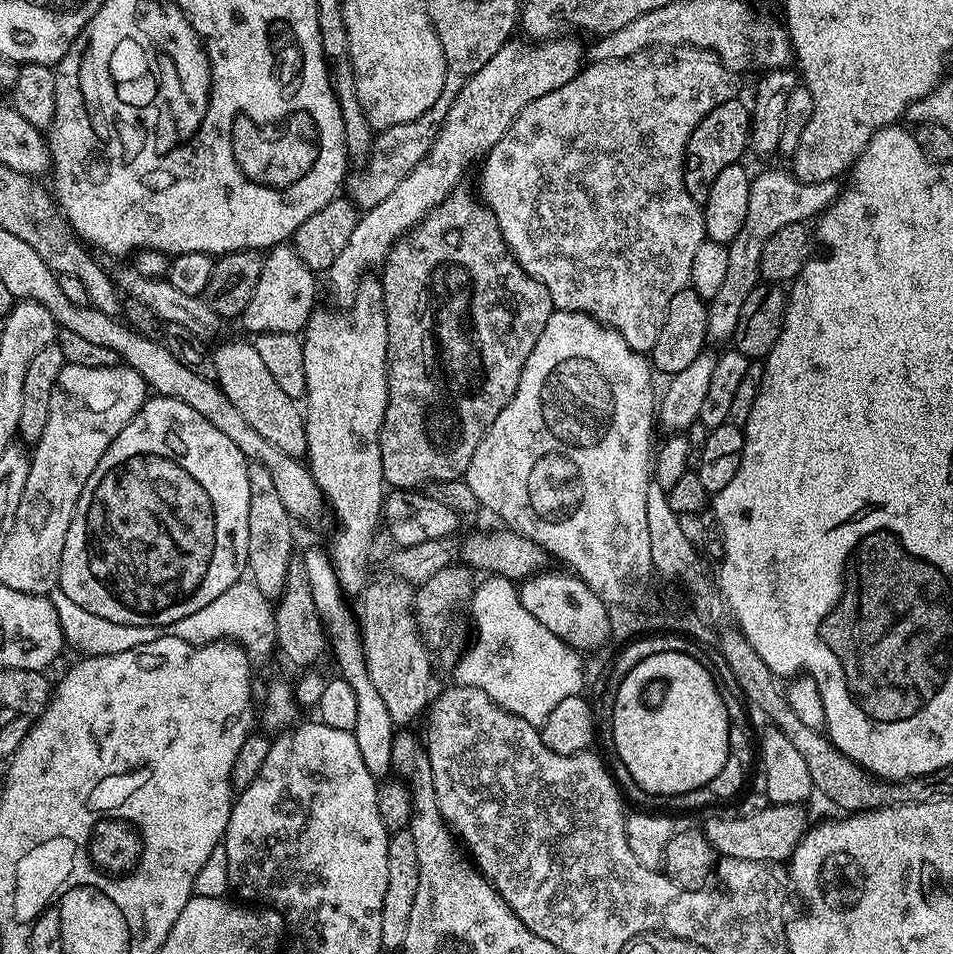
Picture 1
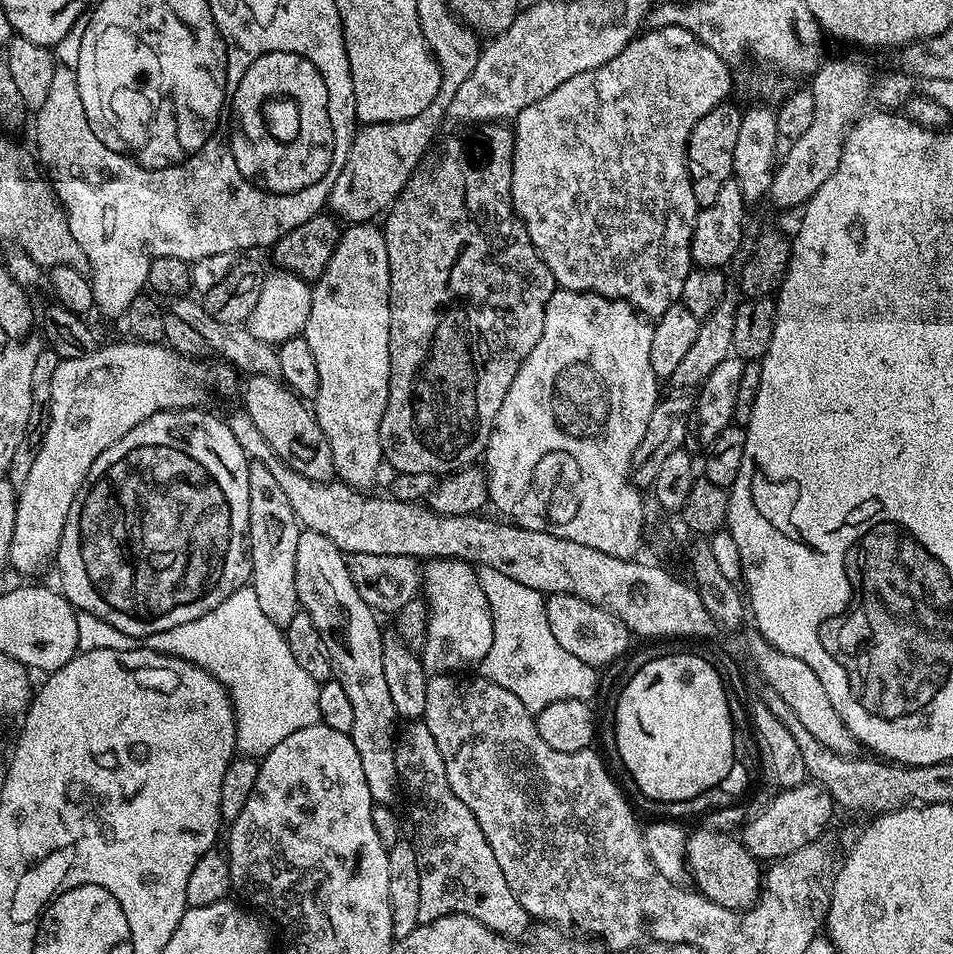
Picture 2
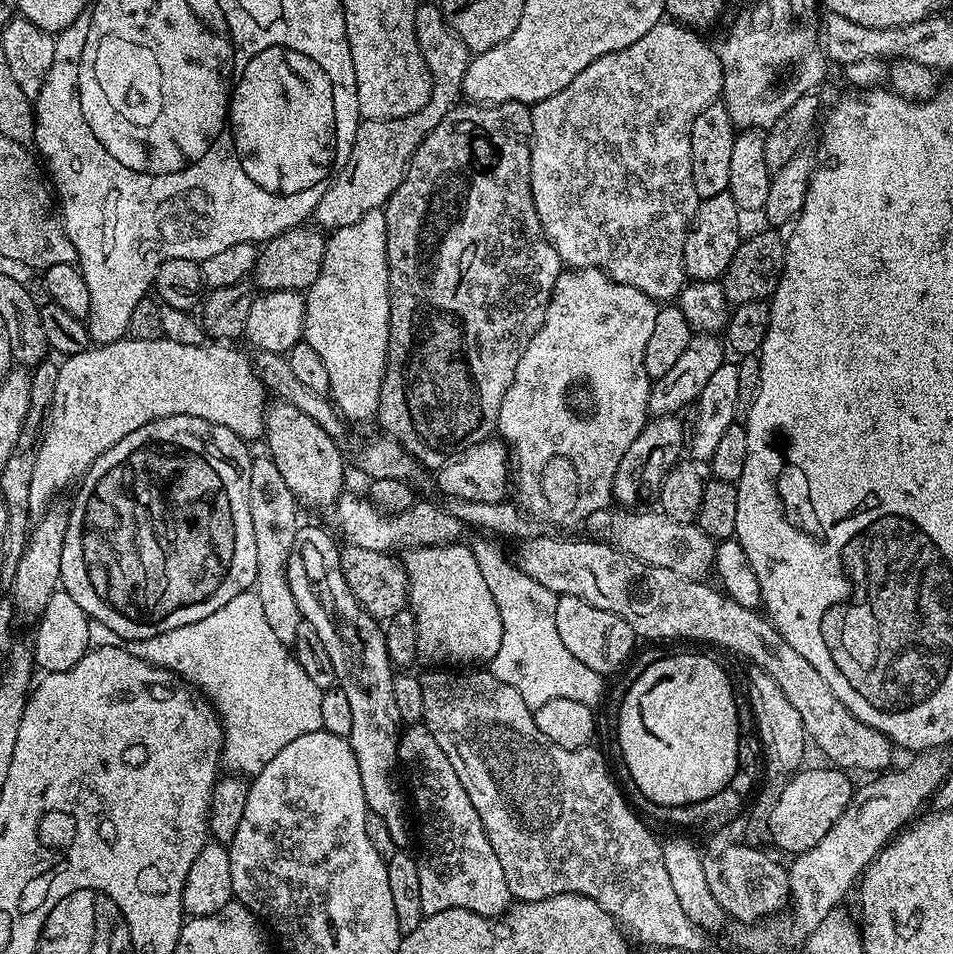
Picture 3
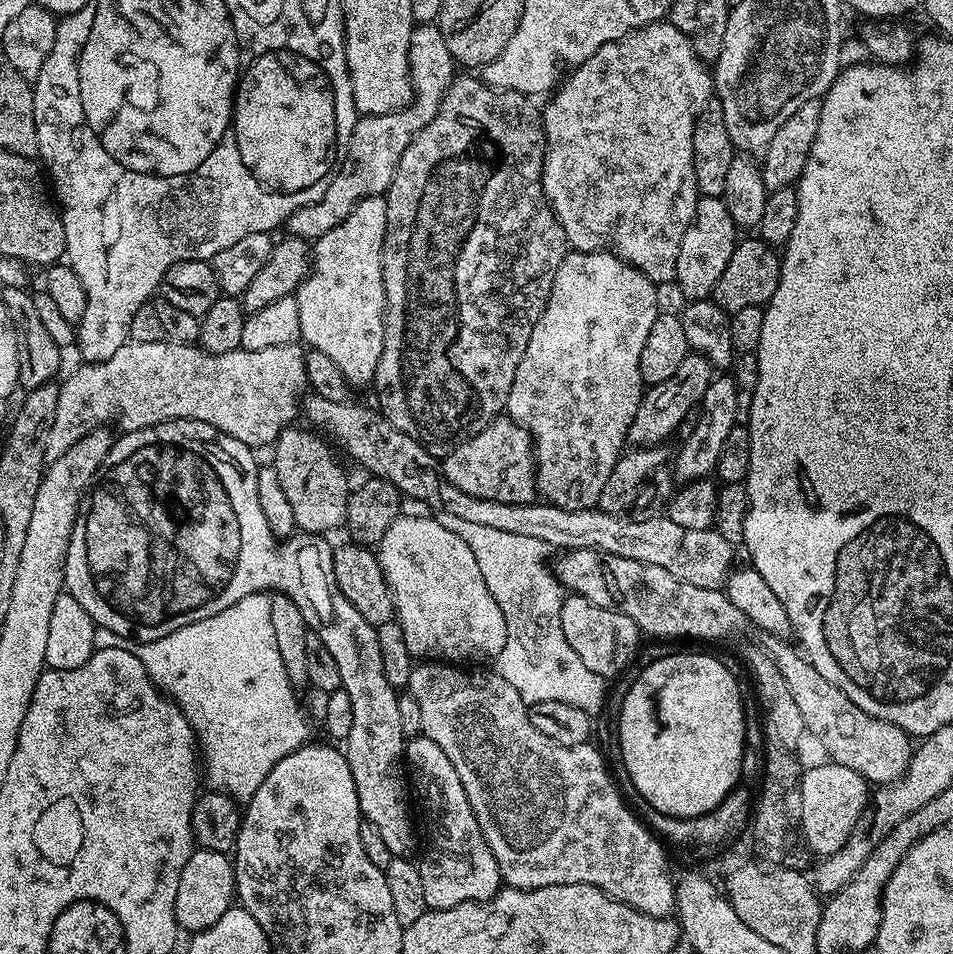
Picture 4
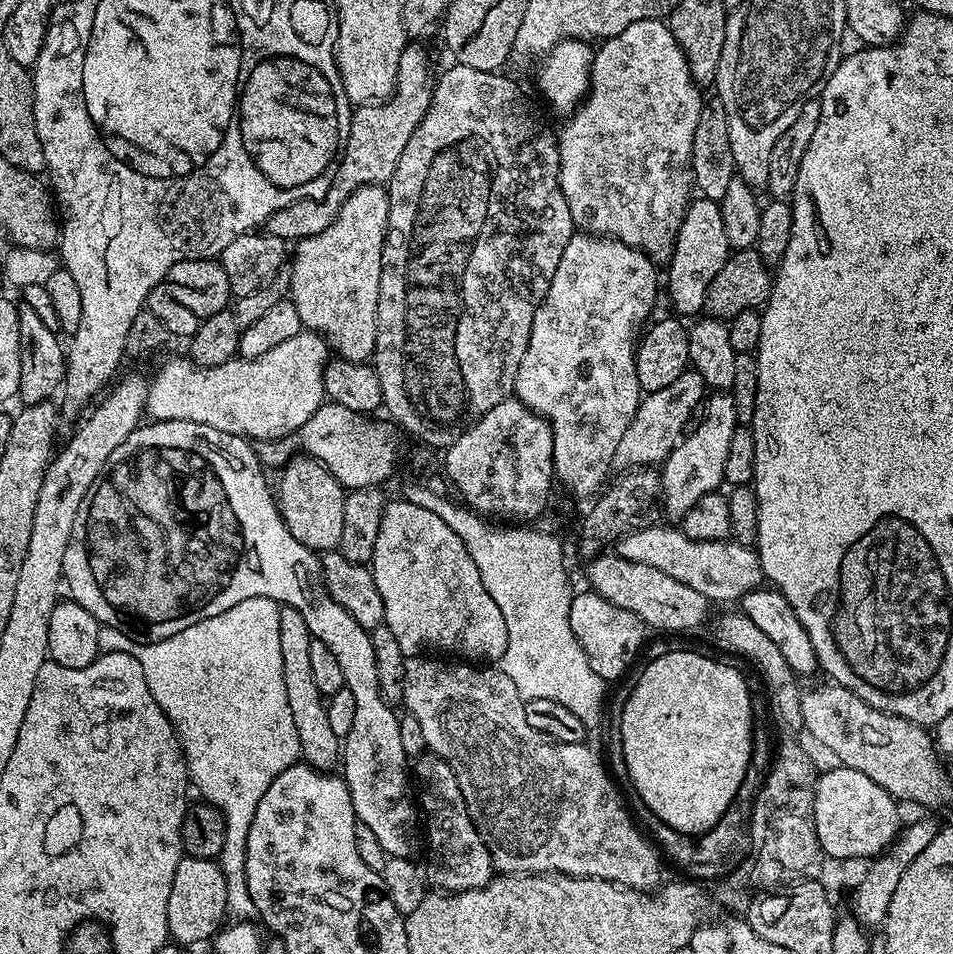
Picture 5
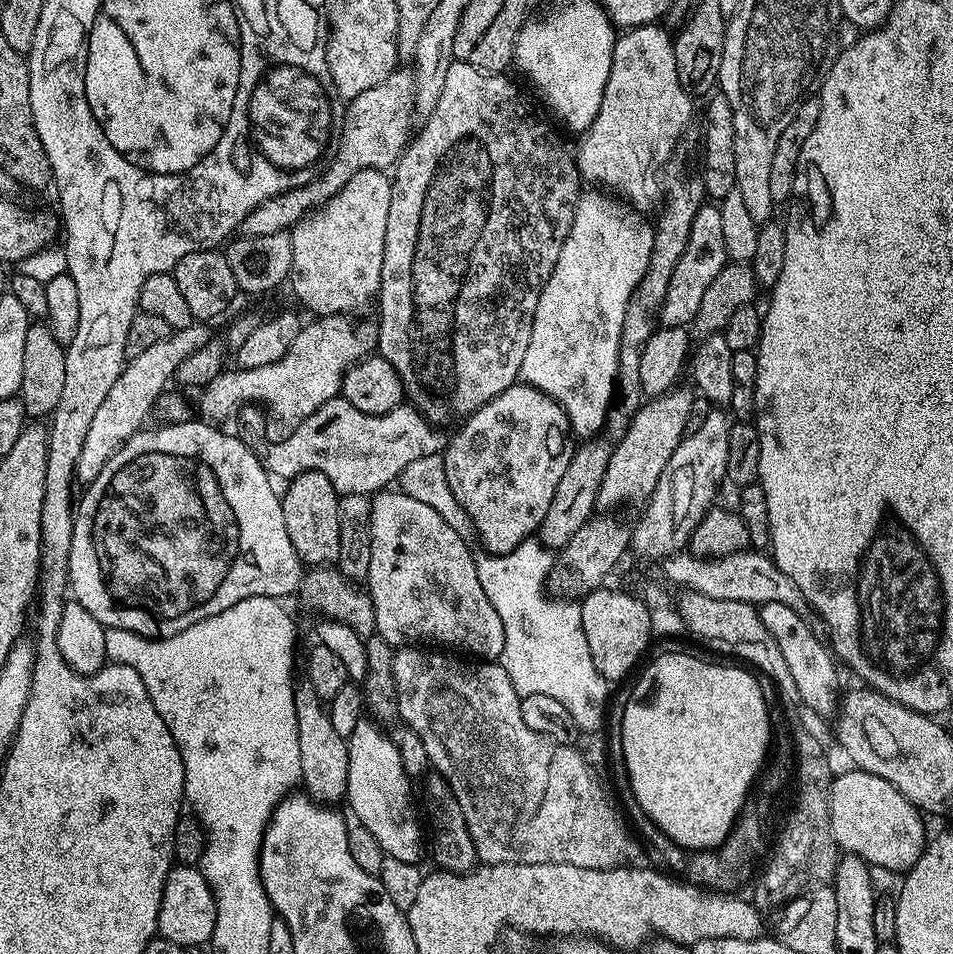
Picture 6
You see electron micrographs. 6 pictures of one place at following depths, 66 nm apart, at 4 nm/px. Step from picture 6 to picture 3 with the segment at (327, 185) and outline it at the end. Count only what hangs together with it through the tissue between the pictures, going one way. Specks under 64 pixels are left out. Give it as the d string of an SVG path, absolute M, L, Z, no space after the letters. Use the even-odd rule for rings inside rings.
M421 3L417 7L416 36L420 39L424 64L432 74L432 96L428 99L428 104L406 118L361 119L360 125L356 127L350 158L346 158L346 166L342 166L342 170L312 211L311 219L315 227L335 230L358 222L362 214L383 209L394 190L398 190L408 164L412 161L412 155L418 150L426 134L430 134L430 130L434 130L434 126L438 126L438 122L442 122L442 118L446 118L448 111L455 108L461 99L470 53L468 47L444 21L444 16L435 3Z

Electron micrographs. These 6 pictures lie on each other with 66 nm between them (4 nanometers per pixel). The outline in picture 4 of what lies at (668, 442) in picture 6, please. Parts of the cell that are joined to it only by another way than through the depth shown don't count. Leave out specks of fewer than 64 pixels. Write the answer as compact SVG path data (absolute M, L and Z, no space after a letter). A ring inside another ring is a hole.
M689 354L674 370L671 378L666 382L651 385L640 400L638 414L634 414L634 422L628 431L628 444L632 446L660 446L664 439L687 418L693 415L694 409L699 405L702 394L706 394L706 386L714 378L714 369L705 356Z

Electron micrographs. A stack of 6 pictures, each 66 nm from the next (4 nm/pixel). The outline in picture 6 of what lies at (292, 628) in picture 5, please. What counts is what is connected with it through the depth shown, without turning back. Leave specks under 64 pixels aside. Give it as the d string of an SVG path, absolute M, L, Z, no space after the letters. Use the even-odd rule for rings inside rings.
M306 680L295 687L295 717L298 723L298 754L300 777L305 793L316 803L336 804L347 795L349 750L347 739L336 733L320 696Z

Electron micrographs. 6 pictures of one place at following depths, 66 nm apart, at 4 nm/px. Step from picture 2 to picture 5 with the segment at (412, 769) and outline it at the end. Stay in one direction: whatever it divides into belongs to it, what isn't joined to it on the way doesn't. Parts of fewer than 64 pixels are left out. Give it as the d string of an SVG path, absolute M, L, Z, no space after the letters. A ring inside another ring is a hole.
M421 754L414 760L414 780L420 783L418 808L422 813L422 824L428 827L427 883L433 889L449 894L489 884L494 875L490 850L486 850L486 841L478 834L470 818L454 770L450 770L440 756Z

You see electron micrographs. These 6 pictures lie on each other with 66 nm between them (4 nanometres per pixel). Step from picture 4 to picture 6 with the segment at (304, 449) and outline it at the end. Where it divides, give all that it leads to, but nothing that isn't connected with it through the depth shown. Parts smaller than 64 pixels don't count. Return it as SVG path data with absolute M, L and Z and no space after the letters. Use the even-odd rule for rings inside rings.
M303 472L294 479L287 481L280 497L282 506L282 518L286 518L286 534L290 534L290 542L296 553L300 555L301 561L308 566L332 566L336 564L339 550L339 520L338 504L340 496L330 486L330 478L326 474L317 472Z

